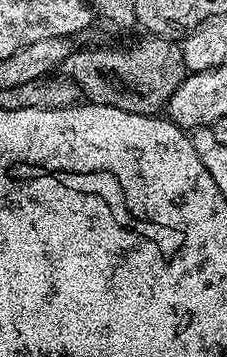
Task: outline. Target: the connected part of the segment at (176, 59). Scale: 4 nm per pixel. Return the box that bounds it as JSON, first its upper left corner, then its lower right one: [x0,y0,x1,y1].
[61,35,188,116]

